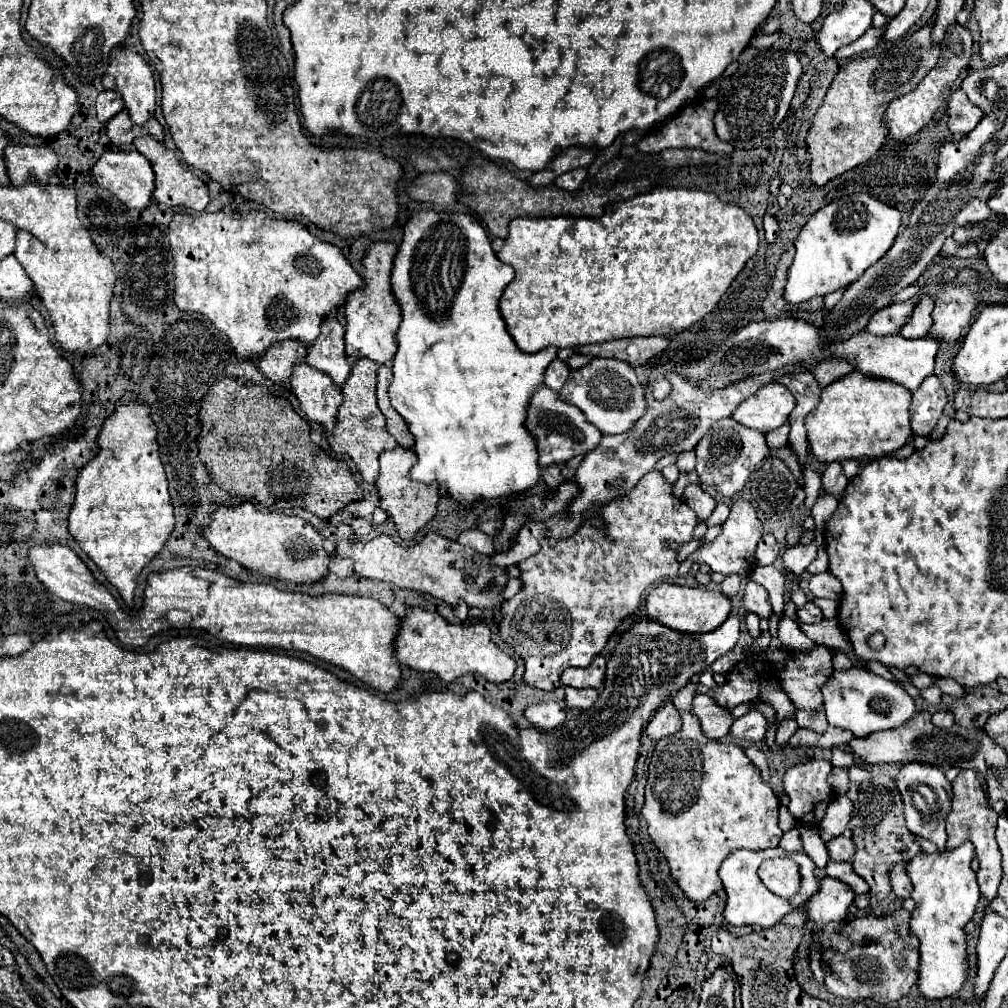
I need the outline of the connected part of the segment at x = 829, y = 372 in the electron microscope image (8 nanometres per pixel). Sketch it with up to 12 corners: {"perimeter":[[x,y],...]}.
{"perimeter":[[845,358],[819,362],[815,374],[825,388],[851,372],[853,366]]}

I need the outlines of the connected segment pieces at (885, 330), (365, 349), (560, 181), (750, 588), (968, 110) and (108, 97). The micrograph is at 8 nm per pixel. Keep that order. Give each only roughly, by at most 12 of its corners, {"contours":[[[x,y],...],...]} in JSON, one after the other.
{"contours":[[[921,296],[879,310],[867,326],[871,334],[899,334]],[[371,246],[365,288],[349,294],[349,358],[381,366],[397,352],[397,246]],[[571,170],[557,176],[555,184],[563,190],[577,190],[585,170]],[[755,582],[745,588],[745,608],[765,620],[773,614],[767,590]],[[961,88],[951,94],[949,130],[969,134],[985,116]],[[103,90],[95,100],[97,120],[109,122],[123,110],[115,92]]]}

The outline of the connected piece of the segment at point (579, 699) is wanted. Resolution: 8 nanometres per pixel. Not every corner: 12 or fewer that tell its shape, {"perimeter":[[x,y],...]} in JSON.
{"perimeter":[[565,688],[567,706],[585,712],[597,702],[599,690]]}

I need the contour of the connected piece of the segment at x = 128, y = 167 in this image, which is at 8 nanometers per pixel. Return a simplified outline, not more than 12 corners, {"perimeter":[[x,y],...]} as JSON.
{"perimeter":[[137,150],[105,152],[91,174],[129,208],[147,208],[153,168]]}

